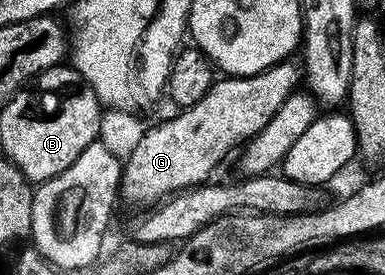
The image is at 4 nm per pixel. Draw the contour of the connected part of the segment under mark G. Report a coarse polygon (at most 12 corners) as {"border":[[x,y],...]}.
{"border":[[284,62],[224,77],[148,127],[120,199],[152,207],[206,183],[298,91]]}

